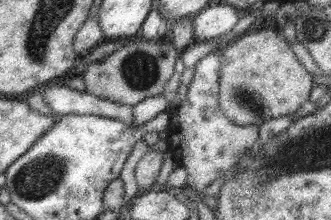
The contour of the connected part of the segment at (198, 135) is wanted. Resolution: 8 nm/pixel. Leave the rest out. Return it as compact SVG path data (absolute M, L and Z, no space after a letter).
M220 50L203 56L194 65L194 71L186 77L187 95L169 116L165 139L173 155L175 166L186 171L186 184L199 193L212 180L224 176L235 165L243 151L258 144L257 125L239 126L231 122L218 104L218 81L220 70Z

